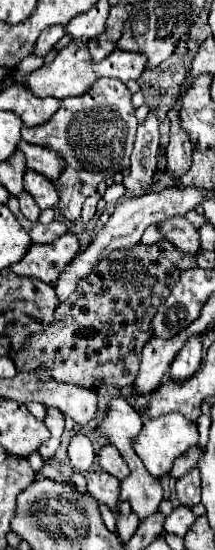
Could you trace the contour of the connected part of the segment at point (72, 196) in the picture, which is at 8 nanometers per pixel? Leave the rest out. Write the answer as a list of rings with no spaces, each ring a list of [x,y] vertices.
[[[101,78],[89,88],[89,94],[65,98],[61,102],[61,108],[47,124],[21,128],[21,138],[25,142],[57,150],[57,154],[65,158],[65,170],[61,170],[61,178],[55,182],[55,188],[59,192],[57,208],[65,220],[77,222],[85,198],[97,192],[99,182],[127,168],[135,130],[137,116],[131,104],[131,92],[125,84],[113,78]]]

